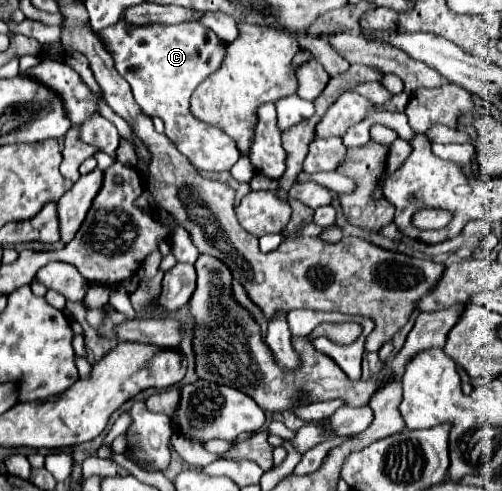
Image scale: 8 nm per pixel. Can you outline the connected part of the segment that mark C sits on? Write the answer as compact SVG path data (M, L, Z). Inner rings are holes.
M120 20L116 26L100 30L104 44L108 44L116 70L126 78L132 86L132 94L136 104L148 116L158 116L166 124L166 136L174 142L174 146L192 162L200 172L224 172L234 166L240 152L234 140L222 132L220 128L198 120L190 112L190 96L196 86L208 78L222 62L224 48L220 46L220 38L198 22L186 24L150 24L150 26L134 26L134 30L126 32L126 22Z

